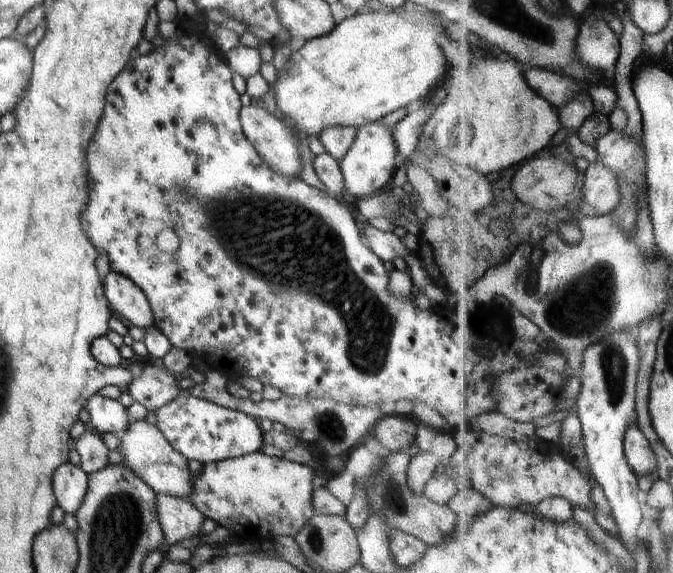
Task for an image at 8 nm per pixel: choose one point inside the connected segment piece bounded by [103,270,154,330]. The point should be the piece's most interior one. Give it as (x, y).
(126, 299)

